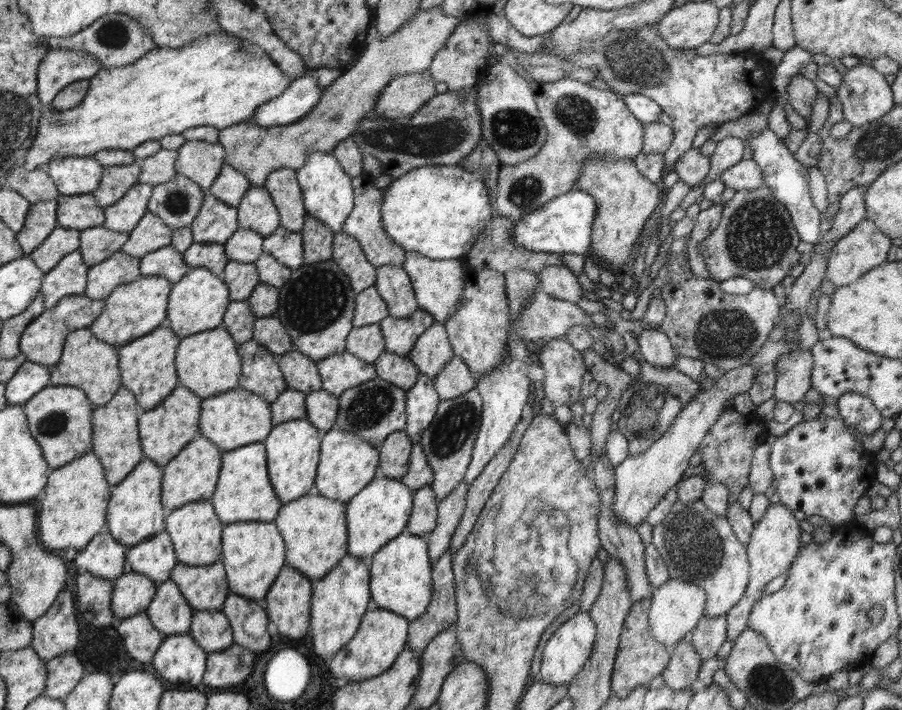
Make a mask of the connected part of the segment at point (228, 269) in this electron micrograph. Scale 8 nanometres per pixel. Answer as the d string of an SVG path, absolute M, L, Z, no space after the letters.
M228 261L220 277L228 287L229 299L240 302L247 300L254 287L259 283L258 275L254 263Z

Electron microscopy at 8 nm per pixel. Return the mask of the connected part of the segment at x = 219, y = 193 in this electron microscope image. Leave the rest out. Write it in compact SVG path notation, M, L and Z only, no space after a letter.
M224 162L208 192L225 202L227 206L238 209L240 201L250 185L252 184L243 174Z

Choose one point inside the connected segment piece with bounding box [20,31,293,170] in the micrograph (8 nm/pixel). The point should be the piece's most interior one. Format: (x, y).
(219, 80)

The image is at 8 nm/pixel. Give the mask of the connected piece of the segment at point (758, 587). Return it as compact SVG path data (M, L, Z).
M769 504L764 516L754 523L751 530L749 543L745 546L750 562L750 580L746 586L746 594L740 598L740 602L726 613L728 621L728 630L726 641L736 641L736 638L748 629L748 620L750 613L757 601L762 597L762 592L766 586L776 577L786 573L792 566L794 559L800 554L800 520L796 520L792 510L787 506L778 504Z

